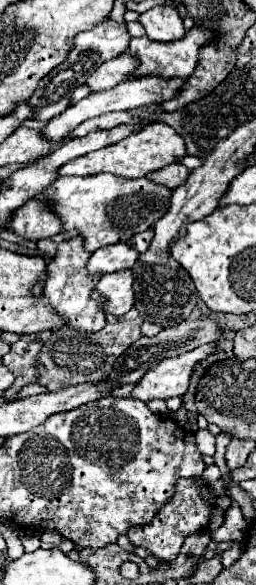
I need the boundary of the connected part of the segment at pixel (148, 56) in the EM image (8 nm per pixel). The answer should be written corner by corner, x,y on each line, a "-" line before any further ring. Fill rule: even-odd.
196,24
184,34
184,38
174,42
150,42
146,36
132,38
130,50
140,58
140,66
134,70
134,78
150,76
150,74
158,74
164,78
172,78
172,76
188,78
194,72
194,66
198,66
198,50
208,40
210,40
210,30
206,30
206,26
196,26

